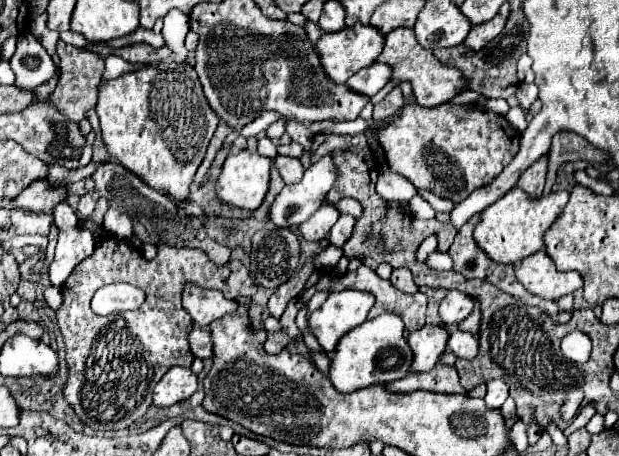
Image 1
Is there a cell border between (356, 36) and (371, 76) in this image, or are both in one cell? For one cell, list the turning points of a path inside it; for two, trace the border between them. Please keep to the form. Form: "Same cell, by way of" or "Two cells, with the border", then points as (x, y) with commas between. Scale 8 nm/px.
Two cells, with the border (346, 84), (350, 80), (350, 77), (354, 76), (354, 73), (357, 73), (360, 69), (365, 69), (366, 67), (373, 65), (378, 60)

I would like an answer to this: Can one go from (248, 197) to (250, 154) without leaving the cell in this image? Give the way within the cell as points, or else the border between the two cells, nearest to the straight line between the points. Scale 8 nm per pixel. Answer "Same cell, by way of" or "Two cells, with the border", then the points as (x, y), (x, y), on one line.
Same cell, by way of (254, 176)

